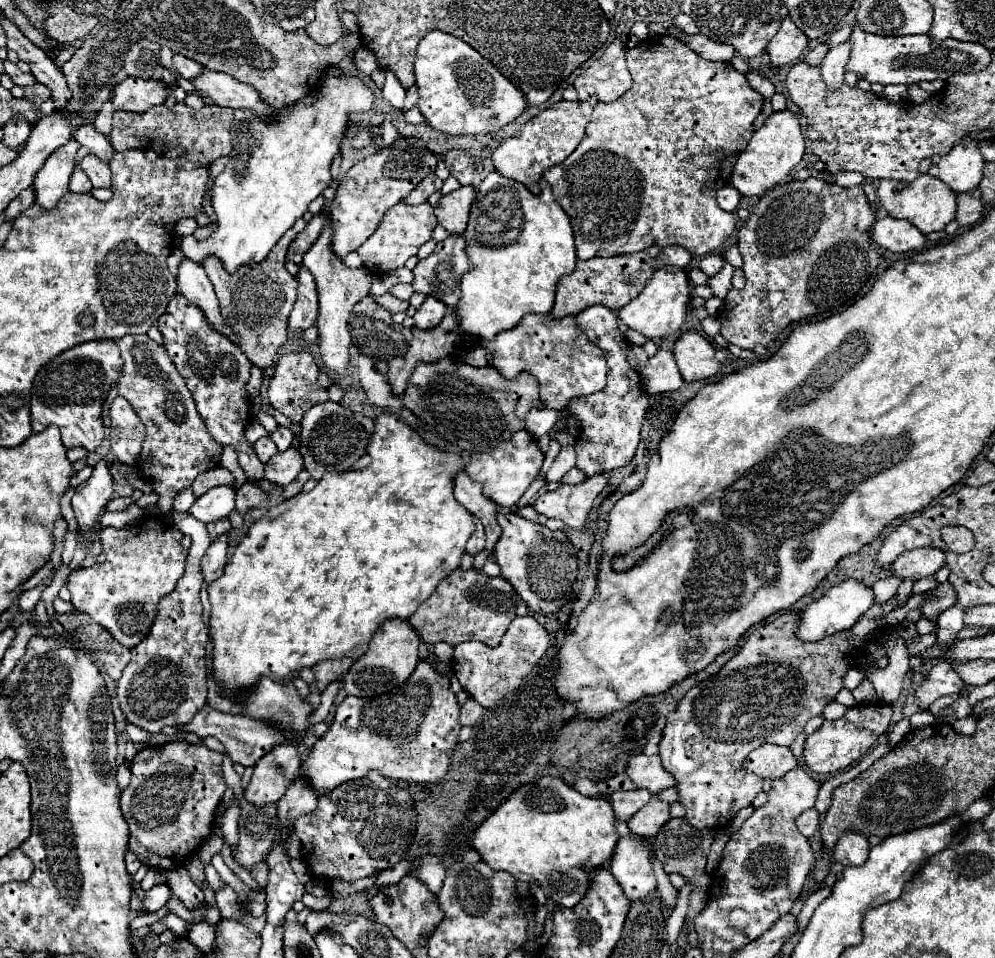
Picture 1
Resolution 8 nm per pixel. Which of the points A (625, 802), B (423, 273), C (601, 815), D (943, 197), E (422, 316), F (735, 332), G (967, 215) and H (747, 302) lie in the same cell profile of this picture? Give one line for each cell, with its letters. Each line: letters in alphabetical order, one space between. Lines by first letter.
A
B
C
D
E
F H
G

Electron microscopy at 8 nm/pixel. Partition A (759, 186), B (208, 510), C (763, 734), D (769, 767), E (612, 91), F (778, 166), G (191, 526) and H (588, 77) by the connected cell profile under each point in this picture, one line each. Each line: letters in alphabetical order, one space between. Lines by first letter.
A F
B
C
D
E H
G

